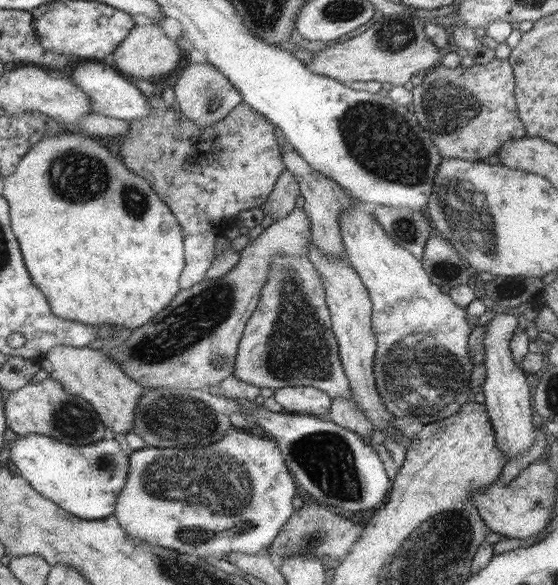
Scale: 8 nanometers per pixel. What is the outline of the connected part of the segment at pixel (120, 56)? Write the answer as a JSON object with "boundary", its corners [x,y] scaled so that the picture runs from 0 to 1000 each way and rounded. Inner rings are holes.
{"boundary":[[[281,41],[244,43],[222,63],[222,68],[201,87],[194,101],[204,115],[217,120],[217,125],[242,132],[246,137],[267,138],[285,135],[292,128],[303,128],[317,118],[317,104],[324,101],[324,87],[317,84],[310,67],[299,67]]]}

